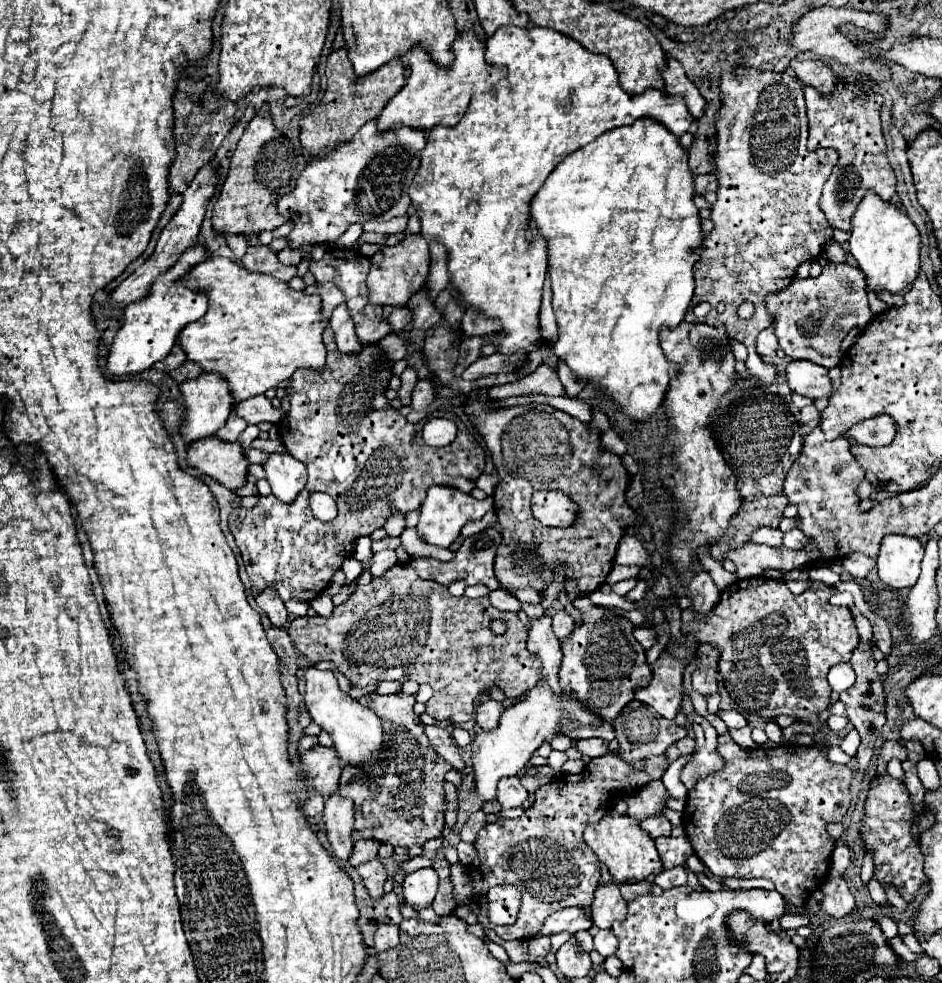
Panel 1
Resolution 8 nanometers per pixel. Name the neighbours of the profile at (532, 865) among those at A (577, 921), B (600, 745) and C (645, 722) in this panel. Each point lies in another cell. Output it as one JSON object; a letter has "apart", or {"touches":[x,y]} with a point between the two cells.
{"A":{"touches":[557,911]},"B":{"touches":[600,755]},"C":{"touches":[632,766]}}

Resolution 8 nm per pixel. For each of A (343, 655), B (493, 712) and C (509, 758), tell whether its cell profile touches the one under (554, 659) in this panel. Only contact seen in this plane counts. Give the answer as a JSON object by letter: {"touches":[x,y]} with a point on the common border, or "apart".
{"A":{"touches":[533,655]},"B":"apart","C":{"touches":[550,688]}}

